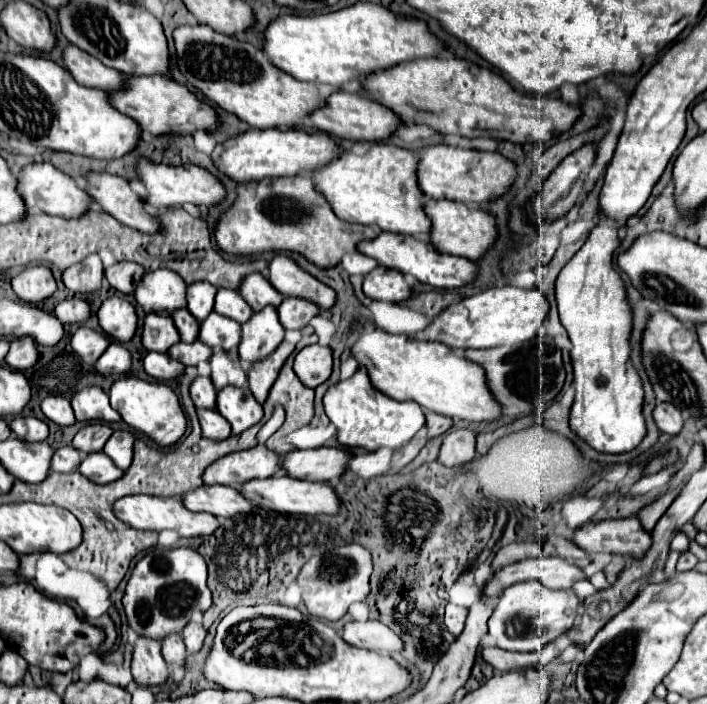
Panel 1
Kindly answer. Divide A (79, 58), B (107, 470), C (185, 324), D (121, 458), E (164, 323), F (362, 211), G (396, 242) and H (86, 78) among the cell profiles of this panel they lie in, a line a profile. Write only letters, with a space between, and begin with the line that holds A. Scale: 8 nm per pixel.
A H
B
C
D
E
F
G

